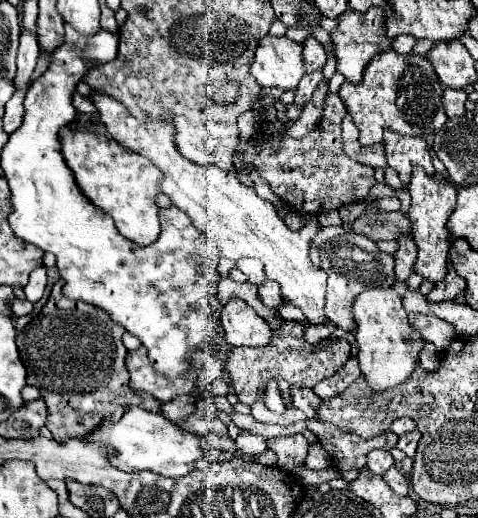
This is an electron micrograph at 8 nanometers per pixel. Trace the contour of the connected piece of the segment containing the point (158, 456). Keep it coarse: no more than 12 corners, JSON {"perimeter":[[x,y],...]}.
{"perimeter":[[129,406],[83,440],[125,472],[181,478],[205,456],[199,434]]}

